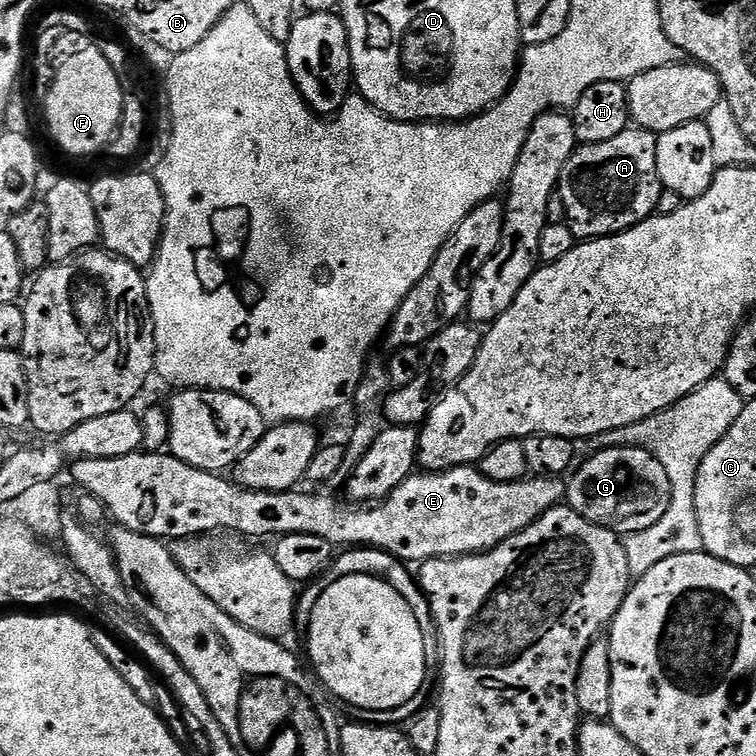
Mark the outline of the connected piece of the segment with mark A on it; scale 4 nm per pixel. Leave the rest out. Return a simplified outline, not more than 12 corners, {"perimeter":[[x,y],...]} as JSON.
{"perimeter":[[657,133],[580,144],[558,194],[577,241],[658,206]]}

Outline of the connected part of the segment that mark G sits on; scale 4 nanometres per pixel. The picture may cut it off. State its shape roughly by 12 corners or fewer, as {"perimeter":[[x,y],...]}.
{"perimeter":[[604,448],[571,473],[566,504],[641,532],[672,497],[645,448]]}

